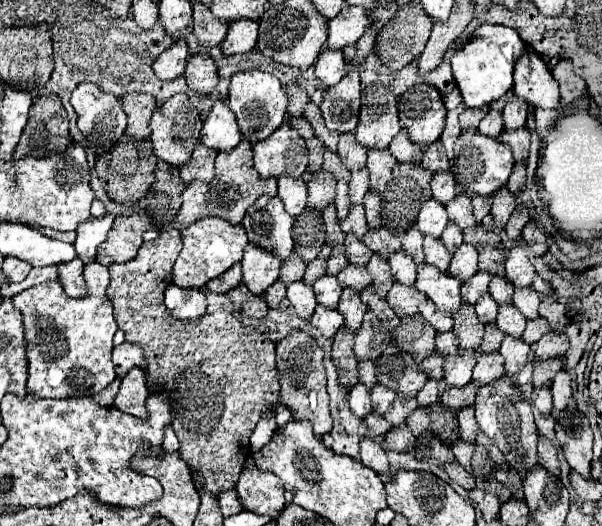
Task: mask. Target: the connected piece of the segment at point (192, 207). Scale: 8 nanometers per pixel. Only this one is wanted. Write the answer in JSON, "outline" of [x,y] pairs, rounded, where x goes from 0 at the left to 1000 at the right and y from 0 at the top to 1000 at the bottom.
{"outline":[[[405,260],[382,291],[372,291],[365,287],[362,298],[359,298],[359,333],[349,348],[339,348],[339,344],[319,344],[306,367],[302,367],[302,394],[296,401],[296,409],[282,420],[286,432],[296,432],[296,435],[306,435],[312,428],[319,428],[322,420],[329,420],[332,413],[339,409],[359,409],[359,413],[369,413],[375,420],[385,420],[385,424],[399,424],[409,397],[425,382],[425,375],[432,371],[458,371],[458,340],[455,337],[445,337],[445,340],[435,340],[419,310],[419,272]]]}

